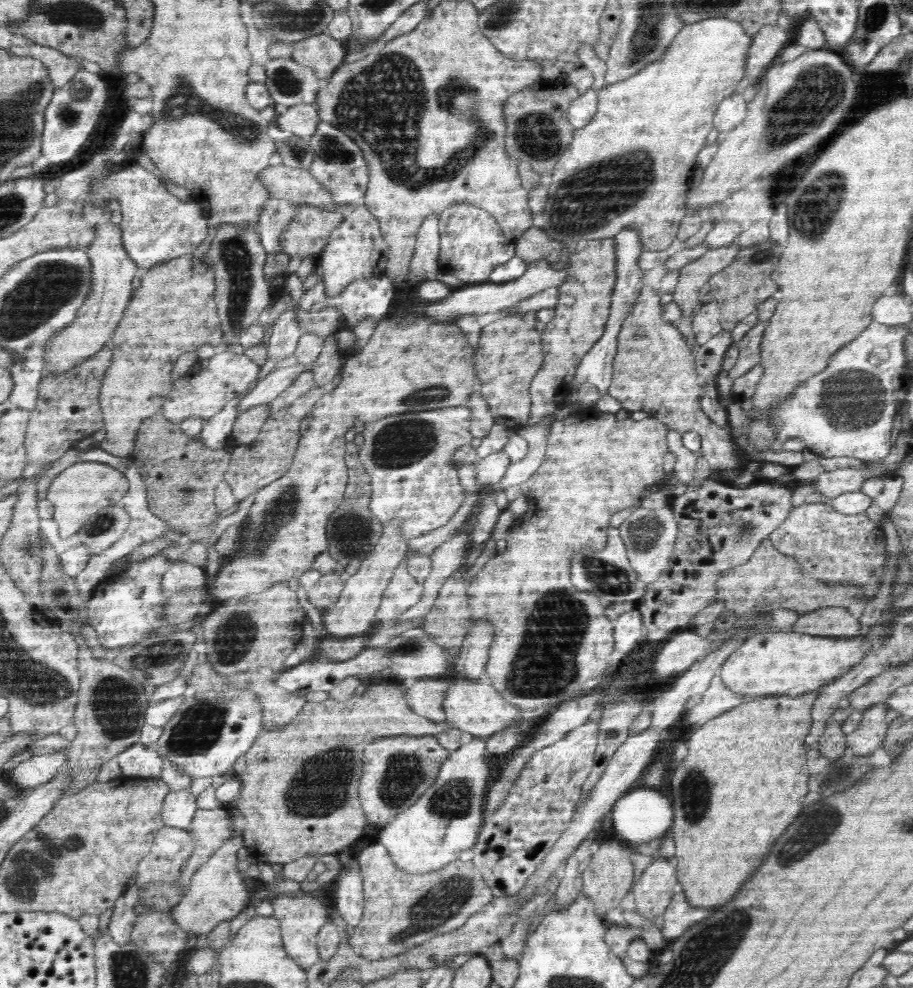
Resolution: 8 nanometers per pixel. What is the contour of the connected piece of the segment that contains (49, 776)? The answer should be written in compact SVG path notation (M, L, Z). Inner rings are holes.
M62 749L54 754L32 756L19 763L7 776L18 788L34 788L50 782L57 776L56 772L67 762L67 750Z

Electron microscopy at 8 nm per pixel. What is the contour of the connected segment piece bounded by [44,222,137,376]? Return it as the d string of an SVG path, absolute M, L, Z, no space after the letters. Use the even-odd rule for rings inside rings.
M107 222L95 229L94 242L87 247L87 255L92 265L90 294L80 306L74 322L64 330L54 332L44 346L44 374L50 373L50 376L60 376L65 370L74 368L79 362L96 354L100 348L105 348L132 298L132 279L136 276L137 264L124 250L120 224Z

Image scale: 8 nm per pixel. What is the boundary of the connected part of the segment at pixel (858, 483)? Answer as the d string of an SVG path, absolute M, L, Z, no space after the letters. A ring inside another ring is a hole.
M856 468L824 471L815 478L814 483L818 491L829 500L844 493L860 491L864 481L870 478L870 474L869 471L865 472Z

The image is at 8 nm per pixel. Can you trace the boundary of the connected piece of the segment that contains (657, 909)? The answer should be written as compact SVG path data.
M656 859L632 886L635 912L649 920L662 917L672 901L673 888L678 882L675 861Z

